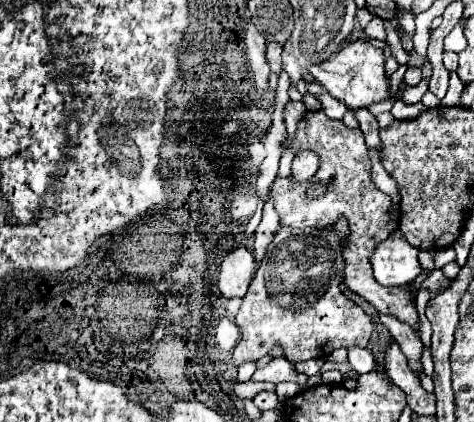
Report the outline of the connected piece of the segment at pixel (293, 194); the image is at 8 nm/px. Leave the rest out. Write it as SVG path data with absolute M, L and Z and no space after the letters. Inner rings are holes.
M323 110L307 112L297 122L297 132L293 138L285 138L281 146L293 146L295 152L299 150L313 150L319 154L319 170L309 182L293 182L291 178L277 178L271 188L271 196L275 202L275 210L279 214L279 222L283 226L299 226L299 228L329 228L339 218L345 218L349 222L349 236L341 244L341 254L345 260L345 274L343 282L345 286L361 296L365 302L373 304L379 312L389 312L391 316L397 316L401 322L409 324L415 332L419 330L419 318L415 302L411 300L409 290L403 290L399 286L387 288L377 284L373 278L373 268L369 264L369 256L373 254L373 248L377 242L387 239L387 236L395 230L397 222L389 216L391 198L377 190L377 186L371 180L371 160L369 150L365 146L363 132L349 130L341 120L329 118ZM313 184L327 184L327 192L321 198L307 198L307 190Z

